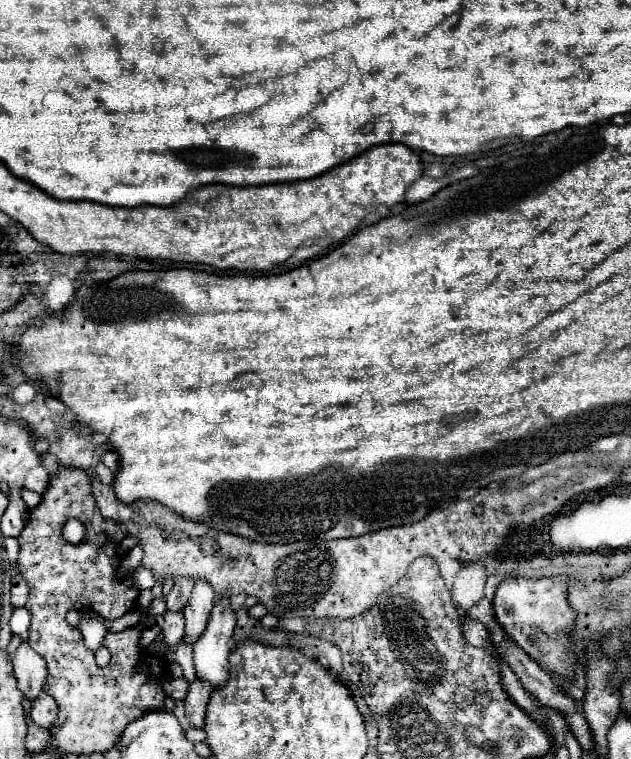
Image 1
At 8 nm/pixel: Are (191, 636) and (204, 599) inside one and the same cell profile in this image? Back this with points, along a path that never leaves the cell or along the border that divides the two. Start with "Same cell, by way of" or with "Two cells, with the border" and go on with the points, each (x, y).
Same cell, by way of (196, 618)

